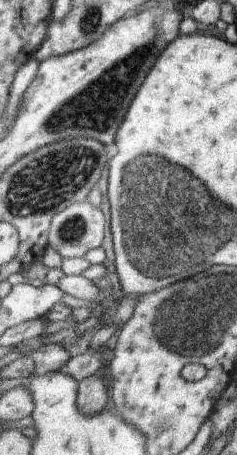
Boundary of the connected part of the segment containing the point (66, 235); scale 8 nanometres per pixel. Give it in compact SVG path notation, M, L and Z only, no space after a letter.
M80 202L68 208L62 214L56 215L49 232L49 244L61 256L62 259L86 257L90 250L94 250L104 244L106 238L106 216L100 208Z

